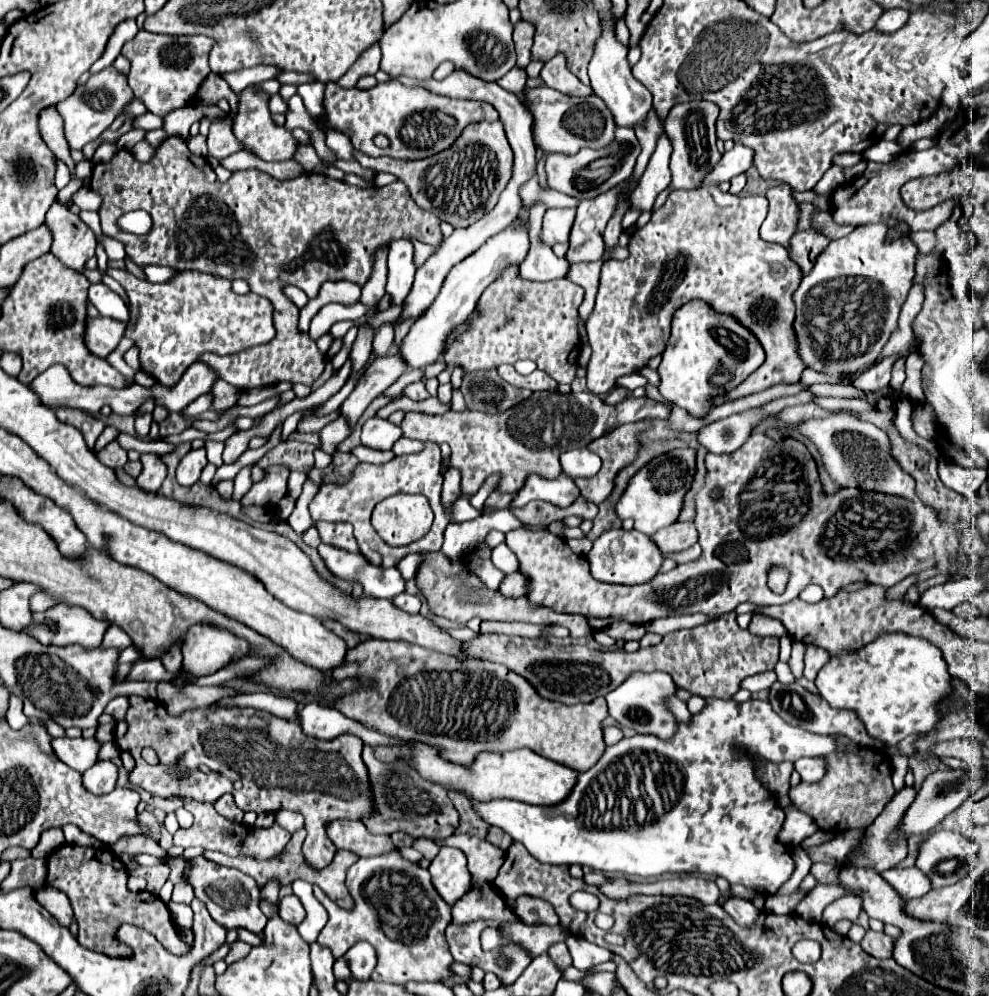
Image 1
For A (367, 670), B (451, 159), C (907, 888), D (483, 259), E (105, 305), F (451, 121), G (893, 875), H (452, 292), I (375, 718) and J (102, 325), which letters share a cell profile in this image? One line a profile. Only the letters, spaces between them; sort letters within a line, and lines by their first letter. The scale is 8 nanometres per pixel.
A I
B
C G
D H
E
F
J

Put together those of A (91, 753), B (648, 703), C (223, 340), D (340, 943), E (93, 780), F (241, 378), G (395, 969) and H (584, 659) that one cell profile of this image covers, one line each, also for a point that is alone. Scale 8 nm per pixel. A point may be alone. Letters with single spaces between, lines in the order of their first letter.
A
B
C
D G
E
F
H

